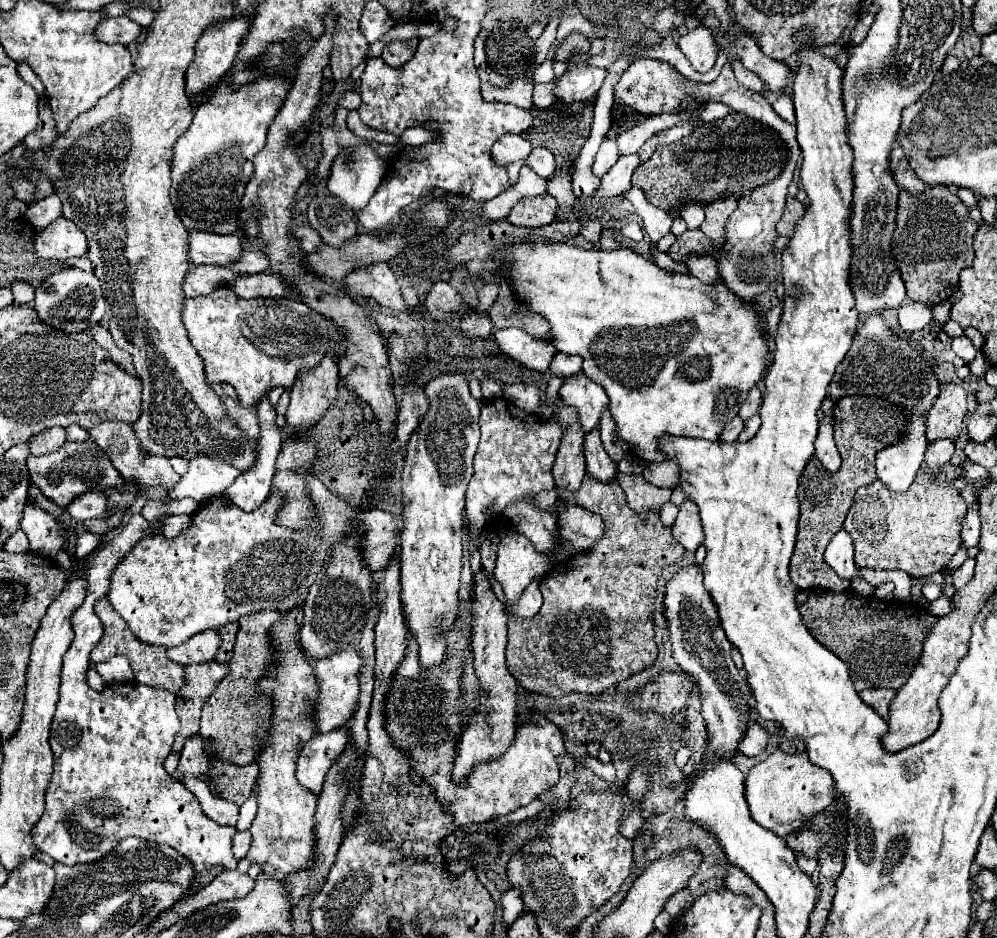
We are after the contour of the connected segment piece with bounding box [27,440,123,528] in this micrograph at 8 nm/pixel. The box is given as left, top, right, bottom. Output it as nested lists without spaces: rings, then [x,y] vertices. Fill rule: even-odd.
[[[85,440],[85,442],[65,442],[63,448],[59,448],[57,452],[45,454],[45,456],[29,456],[27,458],[27,468],[31,474],[31,482],[43,492],[39,492],[33,484],[29,488],[29,496],[47,512],[51,512],[59,522],[63,522],[65,528],[75,528],[75,520],[71,520],[71,516],[67,516],[61,508],[65,508],[71,500],[75,500],[77,496],[81,496],[87,490],[111,490],[123,488],[123,478],[121,474],[115,470],[115,466],[111,464],[111,460],[107,458],[107,454],[103,454],[103,450],[97,448],[97,444],[93,440]]]

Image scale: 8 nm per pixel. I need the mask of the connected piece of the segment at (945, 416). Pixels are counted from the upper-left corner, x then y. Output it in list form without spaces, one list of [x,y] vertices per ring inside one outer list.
[[[941,382],[943,392],[935,398],[931,412],[927,414],[927,440],[949,438],[957,440],[961,434],[961,422],[967,412],[967,390],[955,382]]]

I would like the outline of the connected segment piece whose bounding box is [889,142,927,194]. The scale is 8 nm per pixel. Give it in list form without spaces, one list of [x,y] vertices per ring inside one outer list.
[[[899,142],[893,144],[893,150],[891,150],[891,172],[893,172],[893,178],[897,182],[897,186],[905,192],[911,192],[911,194],[919,194],[919,192],[925,192],[925,182],[921,182],[915,172],[911,170],[909,162],[907,162],[907,156],[905,152],[901,150]]]

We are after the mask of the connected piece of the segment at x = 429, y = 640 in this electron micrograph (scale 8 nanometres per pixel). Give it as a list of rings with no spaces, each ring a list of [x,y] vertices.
[[[461,370],[445,372],[429,380],[425,386],[425,396],[429,398],[429,412],[419,422],[409,438],[405,466],[401,472],[401,492],[403,492],[403,528],[401,528],[401,600],[409,630],[419,642],[421,666],[433,666],[443,660],[447,642],[437,634],[437,628],[451,628],[457,616],[457,590],[461,574],[461,554],[463,554],[463,510],[465,492],[473,476],[473,456],[479,444],[479,400],[473,398],[469,382]]]

